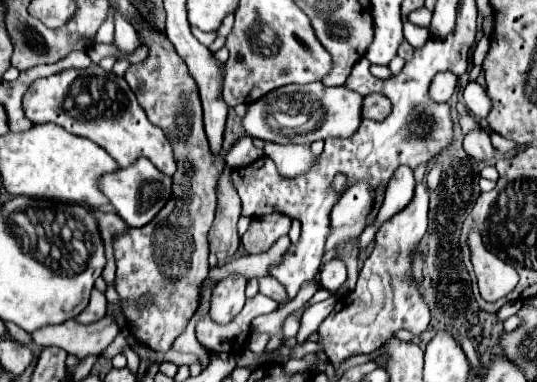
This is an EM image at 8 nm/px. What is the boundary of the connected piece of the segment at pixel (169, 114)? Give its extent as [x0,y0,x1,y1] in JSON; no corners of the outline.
[113,30,225,352]

